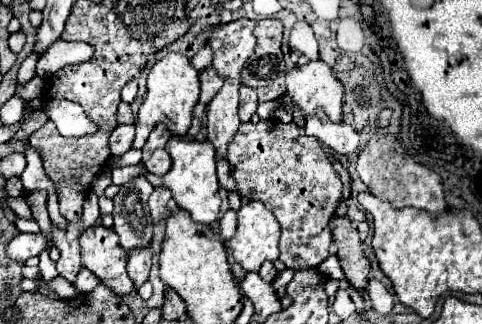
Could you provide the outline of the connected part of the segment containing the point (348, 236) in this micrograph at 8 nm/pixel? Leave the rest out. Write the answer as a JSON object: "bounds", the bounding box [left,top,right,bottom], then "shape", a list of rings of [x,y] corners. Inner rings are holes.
{"bounds":[330,217,370,291],"shape":[[[334,217],[330,223],[334,243],[338,247],[338,259],[344,269],[348,283],[362,291],[368,285],[370,263],[362,253],[362,241],[358,237],[358,229],[346,217]]]}

